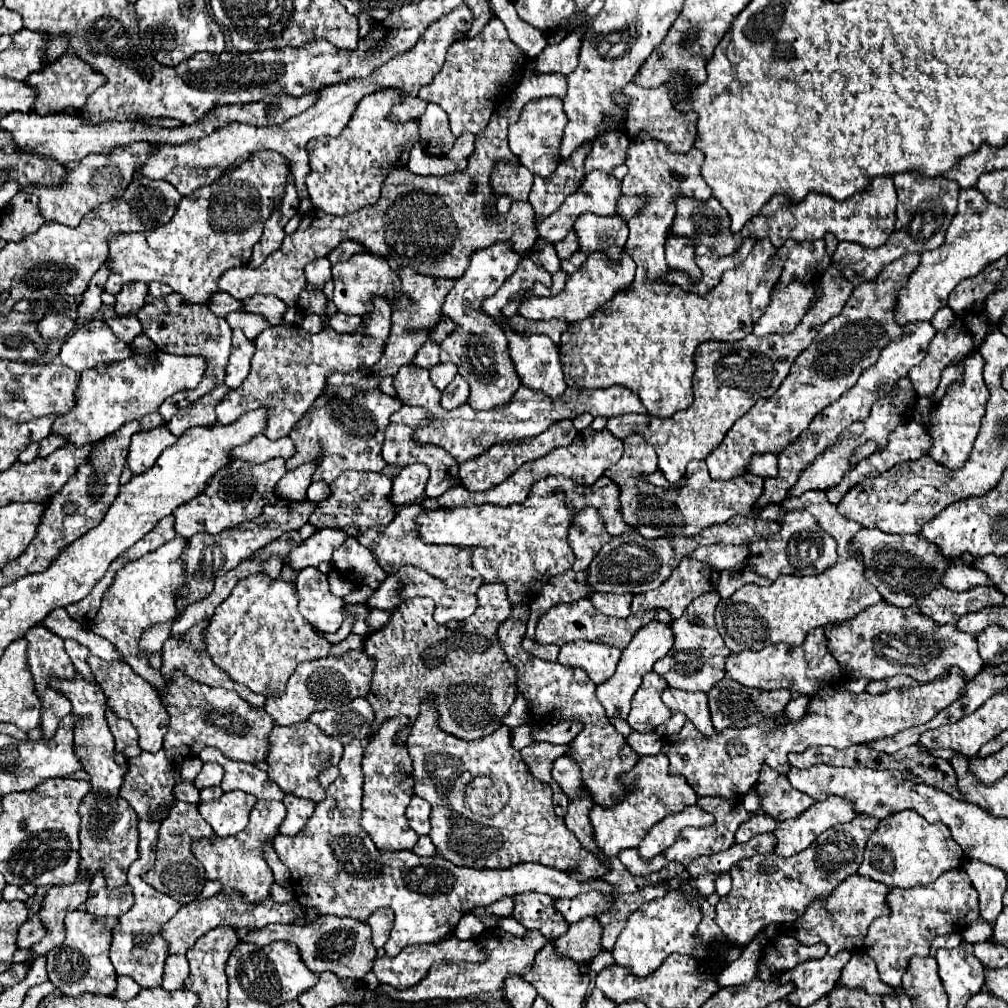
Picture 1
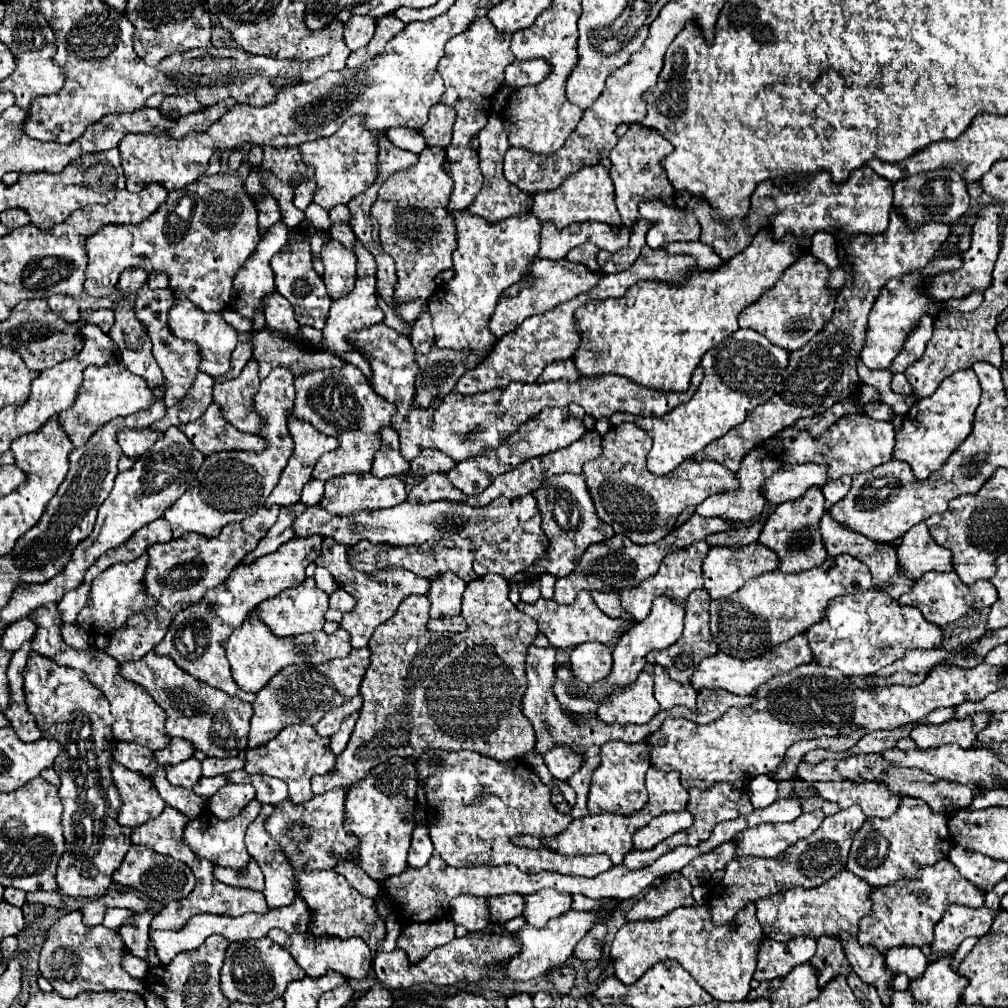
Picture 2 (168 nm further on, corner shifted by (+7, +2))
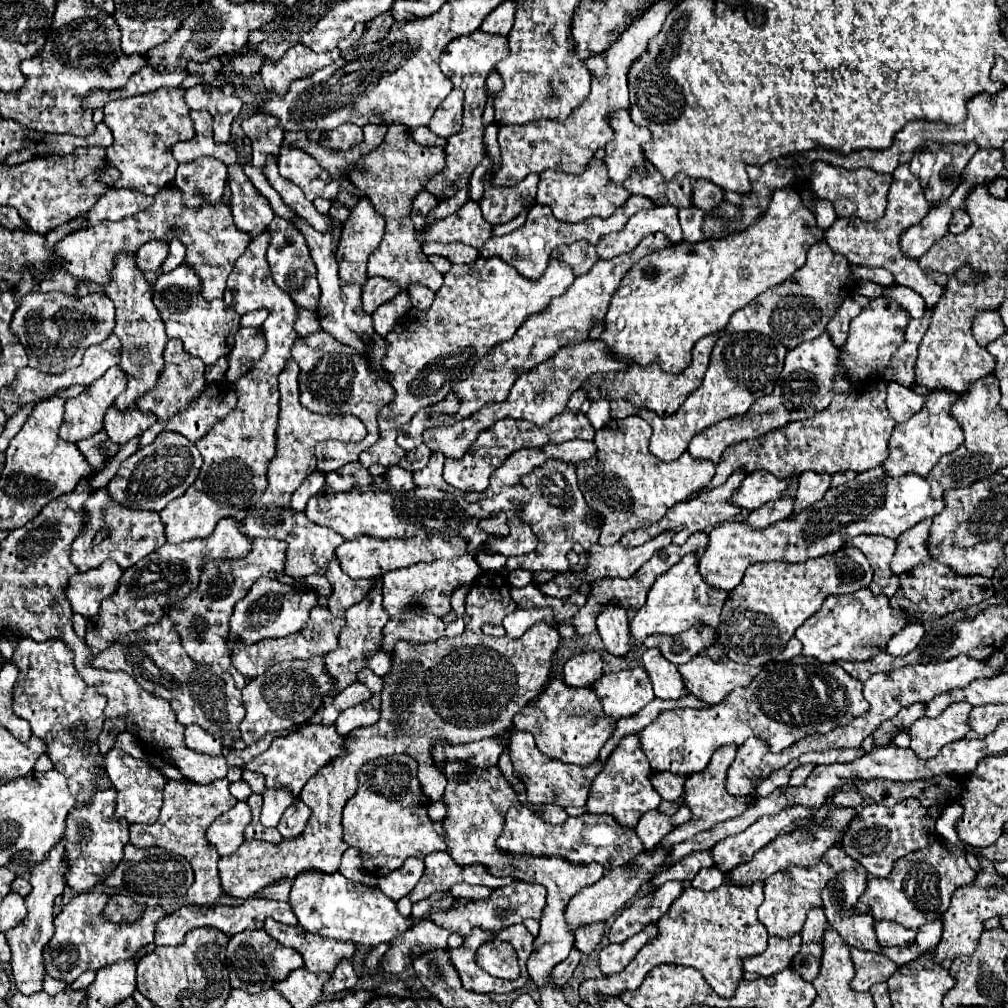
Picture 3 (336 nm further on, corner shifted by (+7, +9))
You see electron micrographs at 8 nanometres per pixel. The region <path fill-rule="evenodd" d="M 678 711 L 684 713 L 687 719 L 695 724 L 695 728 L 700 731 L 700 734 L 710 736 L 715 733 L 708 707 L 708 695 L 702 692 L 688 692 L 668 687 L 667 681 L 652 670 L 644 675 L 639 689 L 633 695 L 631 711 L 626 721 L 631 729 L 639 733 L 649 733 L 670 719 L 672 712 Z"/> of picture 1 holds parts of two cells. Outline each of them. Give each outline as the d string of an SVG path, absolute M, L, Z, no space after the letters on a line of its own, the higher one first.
M655 671L644 675L639 689L632 697L631 711L626 719L631 729L649 733L671 718L671 709L661 700L661 694L667 687L667 681Z
M667 687L661 694L661 700L672 712L681 712L695 724L700 734L710 736L715 733L708 707L708 695L702 692L688 692Z

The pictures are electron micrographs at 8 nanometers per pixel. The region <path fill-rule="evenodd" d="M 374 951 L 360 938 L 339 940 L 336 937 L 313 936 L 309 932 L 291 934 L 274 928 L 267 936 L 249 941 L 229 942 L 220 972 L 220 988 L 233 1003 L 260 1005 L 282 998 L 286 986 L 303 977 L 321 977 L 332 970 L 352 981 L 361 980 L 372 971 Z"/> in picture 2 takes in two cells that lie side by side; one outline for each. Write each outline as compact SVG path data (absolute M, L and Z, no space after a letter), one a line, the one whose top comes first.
M278 928L268 931L267 937L272 939L277 945L280 945L281 948L286 949L292 955L297 965L300 965L300 968L304 969L306 976L321 977L327 971L332 970L354 981L361 980L372 971L375 953L360 938L339 940L336 937L313 936L309 932L304 934L291 934Z
M265 936L249 941L229 942L220 972L220 988L230 1004L240 1002L260 1005L282 998L286 986L303 977L307 977L306 972L297 965L292 955Z

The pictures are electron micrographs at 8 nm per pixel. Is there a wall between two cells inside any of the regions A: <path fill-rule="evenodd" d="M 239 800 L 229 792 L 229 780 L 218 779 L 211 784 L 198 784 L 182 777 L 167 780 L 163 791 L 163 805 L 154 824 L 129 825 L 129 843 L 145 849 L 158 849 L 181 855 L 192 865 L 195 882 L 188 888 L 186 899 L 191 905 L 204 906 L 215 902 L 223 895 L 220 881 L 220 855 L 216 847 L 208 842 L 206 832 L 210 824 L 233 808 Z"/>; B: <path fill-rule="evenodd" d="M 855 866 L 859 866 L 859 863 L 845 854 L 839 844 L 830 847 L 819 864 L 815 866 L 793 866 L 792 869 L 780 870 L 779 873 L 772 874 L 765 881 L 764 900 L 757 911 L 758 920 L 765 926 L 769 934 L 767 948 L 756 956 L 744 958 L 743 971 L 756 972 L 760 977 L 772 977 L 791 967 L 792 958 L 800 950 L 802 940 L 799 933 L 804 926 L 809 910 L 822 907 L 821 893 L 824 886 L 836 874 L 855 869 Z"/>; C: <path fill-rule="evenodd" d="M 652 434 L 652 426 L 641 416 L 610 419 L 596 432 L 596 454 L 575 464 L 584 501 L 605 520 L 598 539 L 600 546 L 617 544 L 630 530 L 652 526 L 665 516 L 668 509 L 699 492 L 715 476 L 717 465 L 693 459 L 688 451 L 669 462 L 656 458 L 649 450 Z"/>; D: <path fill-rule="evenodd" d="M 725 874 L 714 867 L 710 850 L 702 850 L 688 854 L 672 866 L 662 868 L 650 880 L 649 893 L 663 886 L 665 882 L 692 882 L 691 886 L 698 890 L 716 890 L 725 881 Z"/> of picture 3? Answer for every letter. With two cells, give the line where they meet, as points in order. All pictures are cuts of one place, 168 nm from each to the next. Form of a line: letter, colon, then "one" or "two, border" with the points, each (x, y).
A: one
B: two, border (798, 934), (795, 933), (785, 938), (779, 936), (769, 937)
C: one
D: two, border (713, 865), (702, 868), (691, 880)

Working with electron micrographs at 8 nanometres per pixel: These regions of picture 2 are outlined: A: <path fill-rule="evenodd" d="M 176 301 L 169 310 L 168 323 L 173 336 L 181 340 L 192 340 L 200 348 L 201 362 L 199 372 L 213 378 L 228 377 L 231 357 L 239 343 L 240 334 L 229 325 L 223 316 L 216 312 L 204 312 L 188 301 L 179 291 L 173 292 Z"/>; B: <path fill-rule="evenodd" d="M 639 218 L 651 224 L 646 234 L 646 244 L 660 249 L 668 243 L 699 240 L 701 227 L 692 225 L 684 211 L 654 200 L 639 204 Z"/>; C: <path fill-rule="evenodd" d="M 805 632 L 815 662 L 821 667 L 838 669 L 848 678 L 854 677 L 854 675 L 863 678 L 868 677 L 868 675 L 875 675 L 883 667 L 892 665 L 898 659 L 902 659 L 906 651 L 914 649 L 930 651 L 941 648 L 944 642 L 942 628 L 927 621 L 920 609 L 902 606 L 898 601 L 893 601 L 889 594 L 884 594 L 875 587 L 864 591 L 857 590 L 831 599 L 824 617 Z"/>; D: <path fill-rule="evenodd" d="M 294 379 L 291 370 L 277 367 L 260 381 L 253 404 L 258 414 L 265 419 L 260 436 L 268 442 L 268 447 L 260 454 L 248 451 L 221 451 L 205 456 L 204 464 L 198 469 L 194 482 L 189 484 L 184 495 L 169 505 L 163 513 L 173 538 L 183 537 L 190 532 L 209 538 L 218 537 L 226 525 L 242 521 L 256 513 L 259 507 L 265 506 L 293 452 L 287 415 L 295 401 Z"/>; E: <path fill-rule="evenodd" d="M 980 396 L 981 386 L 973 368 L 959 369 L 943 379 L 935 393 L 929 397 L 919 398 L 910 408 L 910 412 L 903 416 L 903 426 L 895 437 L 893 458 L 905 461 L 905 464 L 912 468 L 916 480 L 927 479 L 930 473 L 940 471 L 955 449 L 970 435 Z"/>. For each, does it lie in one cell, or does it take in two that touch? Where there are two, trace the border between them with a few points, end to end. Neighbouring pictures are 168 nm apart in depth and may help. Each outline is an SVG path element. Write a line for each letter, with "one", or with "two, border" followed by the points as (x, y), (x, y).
A: one
B: one
C: one
D: one
E: one

